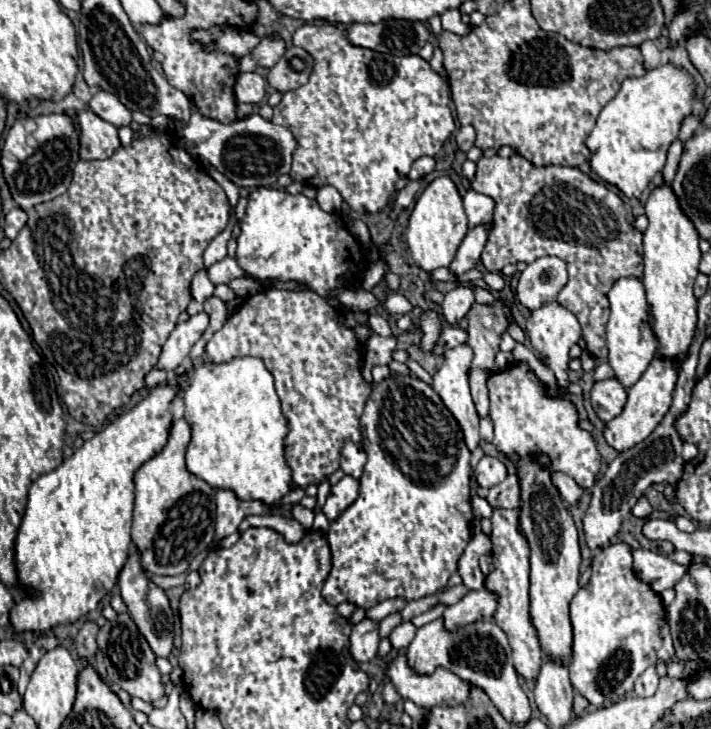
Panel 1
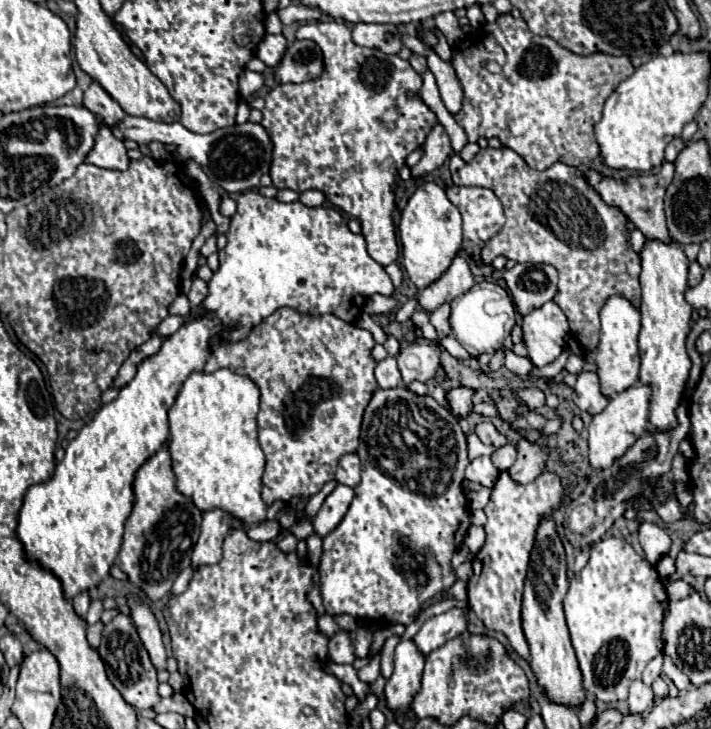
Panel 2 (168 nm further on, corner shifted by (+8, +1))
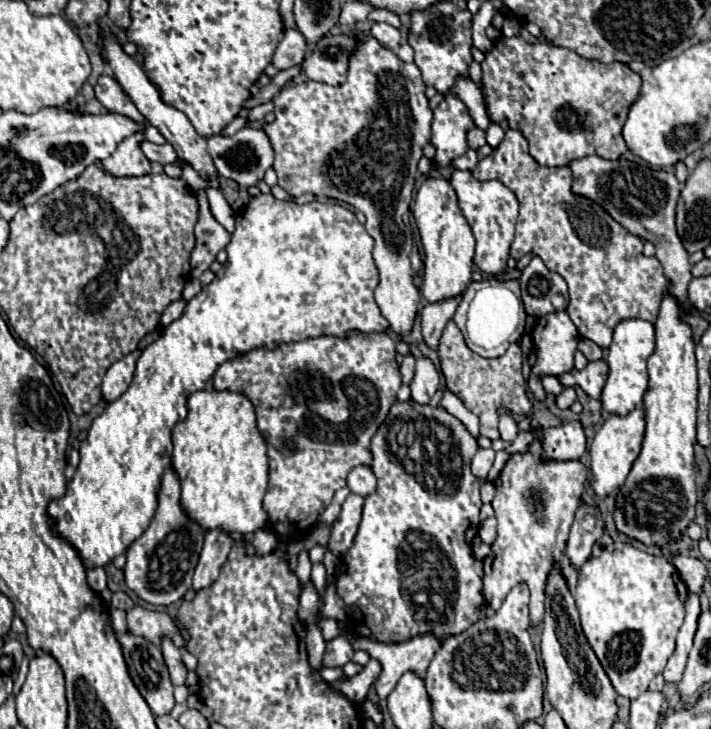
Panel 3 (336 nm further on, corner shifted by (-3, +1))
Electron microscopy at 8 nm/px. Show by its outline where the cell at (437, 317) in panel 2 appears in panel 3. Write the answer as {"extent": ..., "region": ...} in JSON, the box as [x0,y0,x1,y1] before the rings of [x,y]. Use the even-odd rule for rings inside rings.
{"extent":[439,319,533,441],"region":[[[451,319],[441,335],[439,341],[439,359],[441,359],[441,371],[447,381],[447,389],[455,393],[469,411],[473,411],[481,419],[481,435],[489,437],[491,441],[497,441],[499,435],[499,409],[505,407],[511,413],[531,413],[533,411],[533,401],[525,395],[525,379],[521,375],[521,347],[513,343],[503,357],[497,359],[481,359],[477,353],[473,353]]]}

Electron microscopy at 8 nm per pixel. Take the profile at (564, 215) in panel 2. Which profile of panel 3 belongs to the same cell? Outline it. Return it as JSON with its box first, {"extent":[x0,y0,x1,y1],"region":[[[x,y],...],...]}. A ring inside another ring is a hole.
{"extent":[473,129,667,349],"region":[[[509,129],[493,153],[477,163],[473,177],[479,181],[497,179],[515,193],[519,199],[519,219],[511,257],[519,259],[533,253],[567,281],[567,313],[583,337],[607,349],[619,321],[637,317],[655,323],[667,285],[659,259],[645,257],[643,241],[623,229],[601,205],[573,193],[573,173],[569,167],[541,167],[529,155],[525,137]]]}

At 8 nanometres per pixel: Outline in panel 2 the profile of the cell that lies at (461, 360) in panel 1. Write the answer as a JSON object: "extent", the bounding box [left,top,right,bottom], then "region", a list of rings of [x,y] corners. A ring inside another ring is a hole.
{"extent":[448,387,472,417],"region":[[[466,387],[452,389],[448,391],[448,401],[454,415],[466,417],[472,411],[472,389],[466,389]]]}

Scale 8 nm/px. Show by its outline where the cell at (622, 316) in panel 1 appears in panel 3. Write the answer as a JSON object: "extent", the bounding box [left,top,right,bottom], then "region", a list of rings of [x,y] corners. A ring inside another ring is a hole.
{"extent":[601,319,655,415],"region":[[[627,319],[619,321],[619,325],[613,331],[613,343],[607,353],[607,365],[609,365],[609,377],[601,393],[601,405],[603,409],[611,413],[625,415],[631,409],[639,407],[643,403],[643,395],[647,391],[647,367],[645,361],[655,349],[655,329],[653,323],[643,319]]]}

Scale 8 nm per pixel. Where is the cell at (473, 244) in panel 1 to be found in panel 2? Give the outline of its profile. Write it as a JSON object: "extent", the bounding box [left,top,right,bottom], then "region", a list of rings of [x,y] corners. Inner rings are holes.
{"extent":[418,251,474,313],"region":[[[460,251],[454,263],[448,267],[448,271],[438,281],[434,281],[432,285],[428,285],[418,293],[418,305],[426,313],[432,313],[442,303],[450,303],[452,299],[466,293],[472,285],[474,285],[474,277],[468,267],[468,257],[464,251]]]}

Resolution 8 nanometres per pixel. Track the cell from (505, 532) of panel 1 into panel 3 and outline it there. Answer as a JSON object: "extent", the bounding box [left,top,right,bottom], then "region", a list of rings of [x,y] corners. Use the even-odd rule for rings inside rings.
{"extent":[483,441,587,627],"region":[[[535,441],[529,449],[529,453],[521,455],[515,453],[499,473],[499,479],[495,481],[495,499],[493,499],[493,509],[495,517],[499,521],[497,527],[497,539],[491,545],[491,553],[483,559],[485,575],[483,575],[483,597],[487,607],[497,611],[501,603],[505,601],[507,593],[519,585],[525,583],[531,591],[531,627],[537,627],[543,619],[543,589],[545,589],[545,579],[555,561],[561,559],[569,529],[573,523],[575,509],[579,507],[581,493],[585,489],[587,481],[587,467],[581,461],[549,461],[543,463],[539,459],[539,441]]]}

